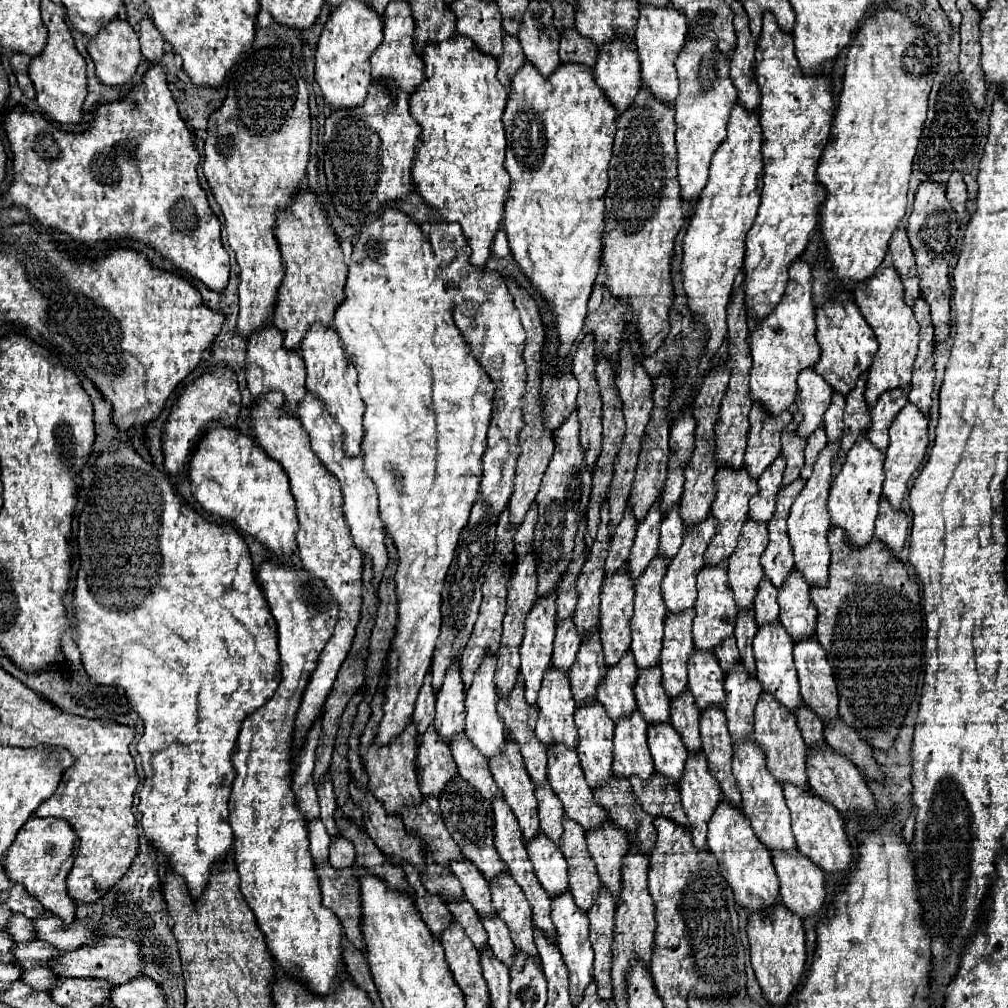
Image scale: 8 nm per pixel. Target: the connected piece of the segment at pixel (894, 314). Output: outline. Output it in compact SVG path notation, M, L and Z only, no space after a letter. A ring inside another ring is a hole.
M882 267L870 279L858 283L854 287L854 299L864 319L872 325L876 339L880 343L880 349L868 369L866 383L866 403L874 407L884 391L910 383L914 357L918 355L918 323L914 319L912 309L904 303L902 281L894 267Z

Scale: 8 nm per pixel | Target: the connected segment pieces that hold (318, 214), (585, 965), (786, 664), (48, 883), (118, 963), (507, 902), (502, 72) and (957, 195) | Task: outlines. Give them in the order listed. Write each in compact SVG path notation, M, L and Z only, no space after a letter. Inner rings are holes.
M298 189L292 195L290 205L284 211L278 211L274 237L282 253L284 277L276 295L272 319L284 333L286 349L296 349L312 323L332 325L338 303L344 299L342 295L348 269L336 233L330 227L316 193L310 189Z
M564 893L558 897L552 897L552 921L556 925L558 933L558 947L564 957L564 963L570 971L570 999L574 1005L580 1003L584 989L592 981L592 961L594 961L594 951L588 939L588 915L578 909L578 905L572 899L572 893Z
M778 621L778 625L762 625L754 635L752 645L754 645L754 659L756 659L756 679L762 683L764 691L772 693L778 701L782 701L784 707L792 709L792 713L798 711L802 697L800 697L800 687L798 687L794 659L792 659L794 641L790 641L790 635L786 633L786 629L782 629L782 623Z
M32 815L26 825L18 831L14 843L8 849L8 855L4 859L6 875L14 881L26 887L30 895L34 895L46 911L52 915L58 915L66 925L74 921L76 905L66 893L66 877L72 869L74 857L78 853L78 837L74 829L64 819L50 819L50 817L36 817Z
M98 937L94 945L84 945L80 949L62 953L58 959L50 961L50 967L60 977L90 977L90 979L108 979L114 985L124 985L124 981L132 981L134 977L142 975L144 959L140 947L132 939L120 937Z
M506 869L494 881L490 881L490 893L492 893L494 911L500 919L508 923L514 945L520 951L528 953L536 963L540 963L534 937L532 937L534 927L532 927L530 903L526 901L522 889L518 887L518 883L510 877Z
M504 33L504 51L498 57L498 79L500 83L504 83L506 87L510 87L514 73L522 67L524 63L524 53L520 47L520 41L514 35Z
M958 171L950 175L950 181L946 185L946 197L950 205L954 207L954 211L958 213L958 219L964 219L966 217L966 185Z

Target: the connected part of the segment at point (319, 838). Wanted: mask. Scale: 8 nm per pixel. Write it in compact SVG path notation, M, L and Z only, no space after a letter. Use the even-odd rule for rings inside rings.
M314 821L314 825L308 825L308 839L310 839L310 853L314 857L314 863L322 863L328 859L328 845L330 835L326 833L322 821Z

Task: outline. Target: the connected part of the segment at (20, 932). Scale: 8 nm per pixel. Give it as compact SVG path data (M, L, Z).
M12 915L6 929L16 939L16 943L26 943L26 941L36 939L34 937L34 925L32 925L32 921L26 919L26 917L22 917L22 915Z

